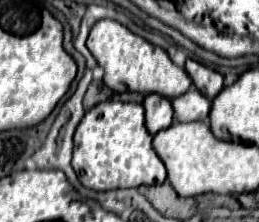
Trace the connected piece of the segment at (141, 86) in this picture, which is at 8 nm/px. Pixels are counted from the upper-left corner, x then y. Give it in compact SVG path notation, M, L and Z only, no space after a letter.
M100 20L98 24L94 24L88 34L86 46L96 58L98 66L104 68L104 84L114 92L158 92L160 96L168 96L172 100L176 96L182 96L192 86L190 76L186 76L186 72L178 68L162 48L132 34L126 26L114 20Z

